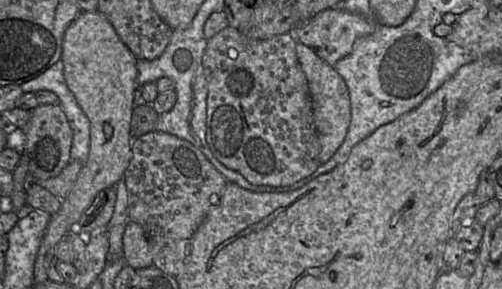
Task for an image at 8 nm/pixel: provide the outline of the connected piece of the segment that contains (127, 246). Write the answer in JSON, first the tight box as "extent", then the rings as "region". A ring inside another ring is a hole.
{"extent":[122,221,153,270],"region":[[[128,221],[122,243],[127,265],[135,270],[153,265],[147,236],[139,224]]]}

